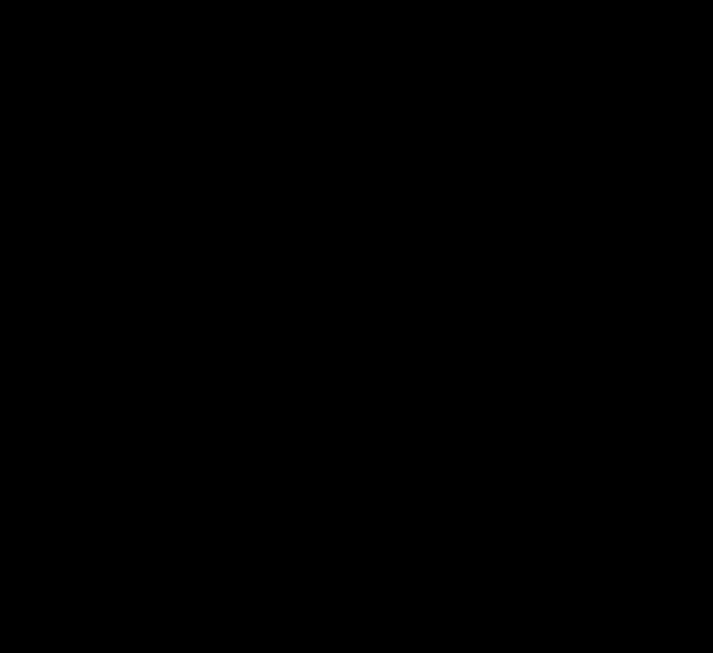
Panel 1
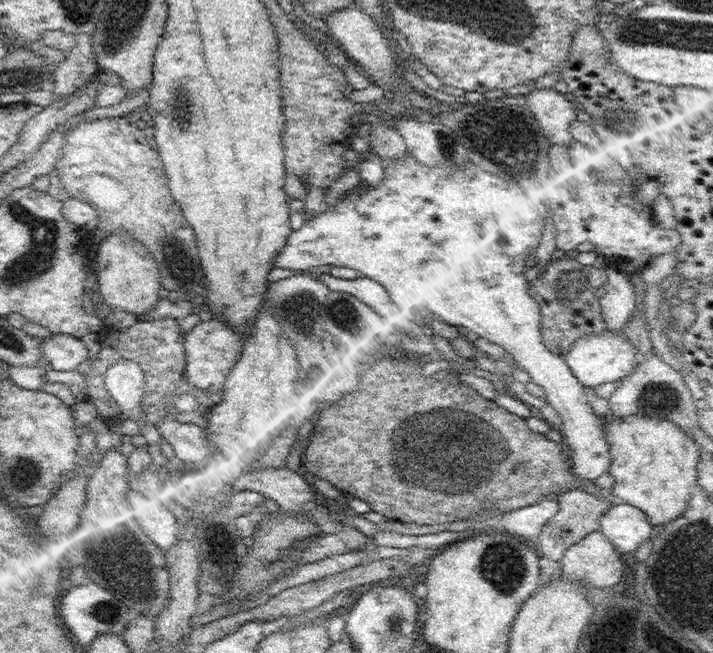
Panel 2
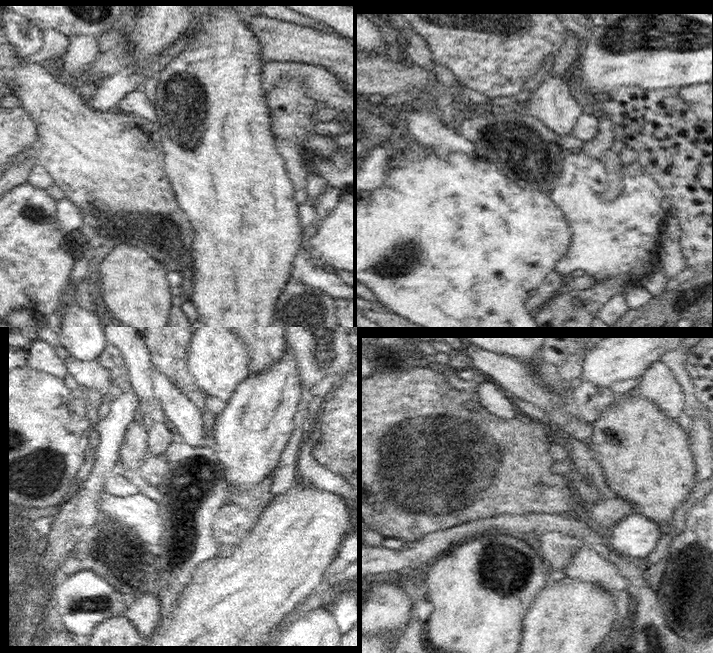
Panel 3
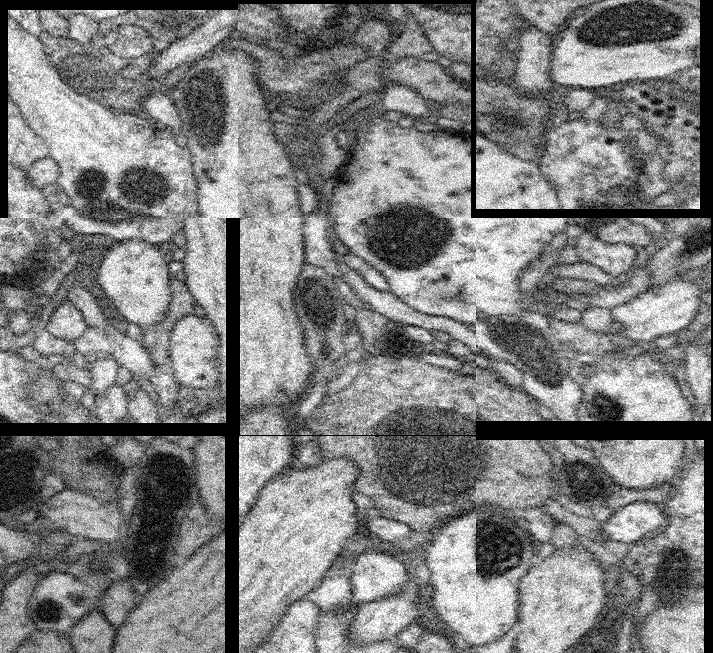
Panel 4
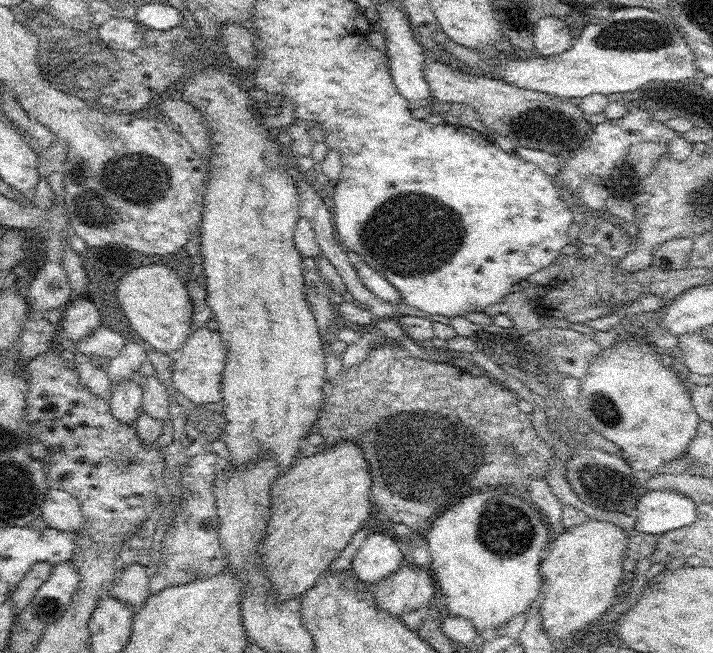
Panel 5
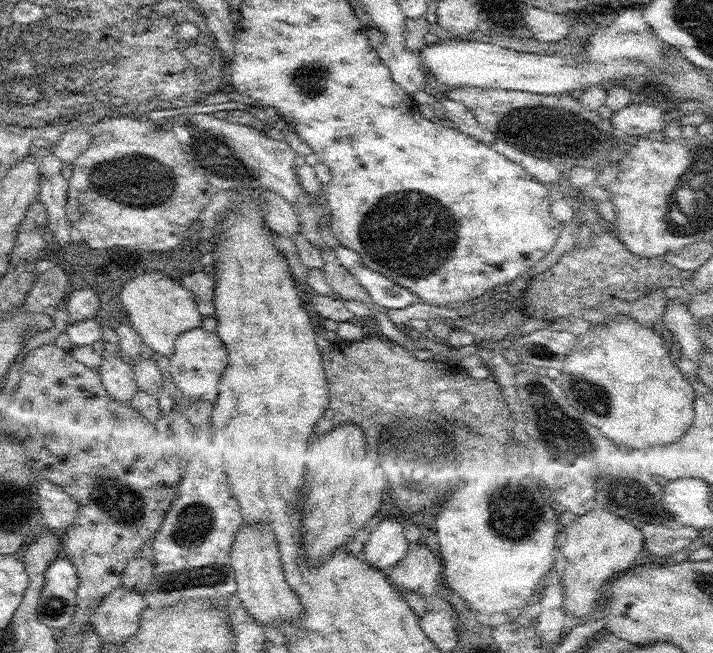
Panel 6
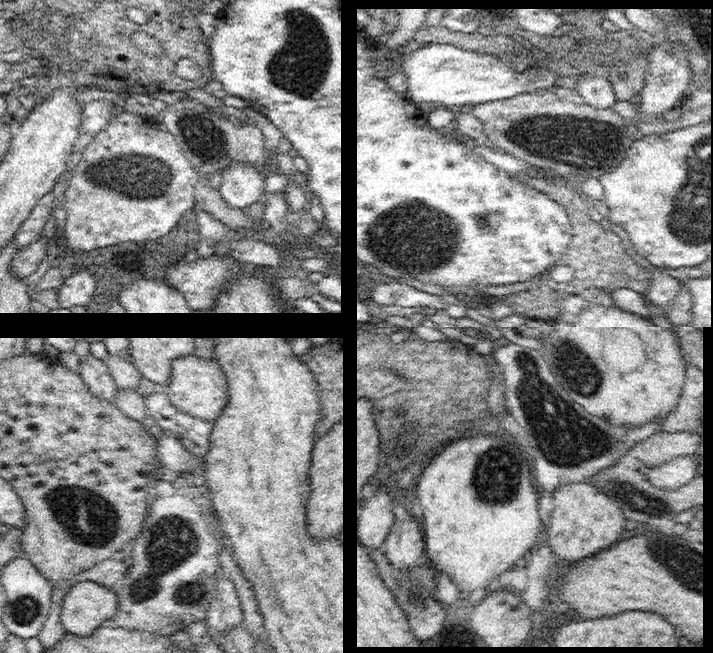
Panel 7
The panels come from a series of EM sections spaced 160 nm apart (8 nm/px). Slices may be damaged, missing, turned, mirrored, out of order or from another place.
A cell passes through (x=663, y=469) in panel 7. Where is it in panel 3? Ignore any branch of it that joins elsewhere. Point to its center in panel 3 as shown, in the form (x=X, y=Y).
(x=635, y=537)

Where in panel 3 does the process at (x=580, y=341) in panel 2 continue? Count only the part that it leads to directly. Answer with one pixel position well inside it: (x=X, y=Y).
(x=625, y=354)

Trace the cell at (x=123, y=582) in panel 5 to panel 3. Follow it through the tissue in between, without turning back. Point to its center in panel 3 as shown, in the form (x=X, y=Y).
(x=144, y=614)

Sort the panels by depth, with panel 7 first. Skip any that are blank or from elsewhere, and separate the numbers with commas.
7, 6, 5, 4, 3, 2

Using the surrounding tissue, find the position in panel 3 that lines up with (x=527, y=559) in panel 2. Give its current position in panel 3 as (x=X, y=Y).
(x=526, y=577)

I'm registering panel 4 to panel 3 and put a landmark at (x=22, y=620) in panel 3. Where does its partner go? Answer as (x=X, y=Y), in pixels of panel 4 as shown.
(x=1, y=630)

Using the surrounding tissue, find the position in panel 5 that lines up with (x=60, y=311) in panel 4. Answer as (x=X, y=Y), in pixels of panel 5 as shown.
(x=72, y=324)

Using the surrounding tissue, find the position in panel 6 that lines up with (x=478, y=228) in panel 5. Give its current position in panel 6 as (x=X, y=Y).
(x=472, y=228)

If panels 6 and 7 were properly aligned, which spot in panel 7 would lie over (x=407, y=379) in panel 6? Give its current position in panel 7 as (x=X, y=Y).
(x=404, y=361)

